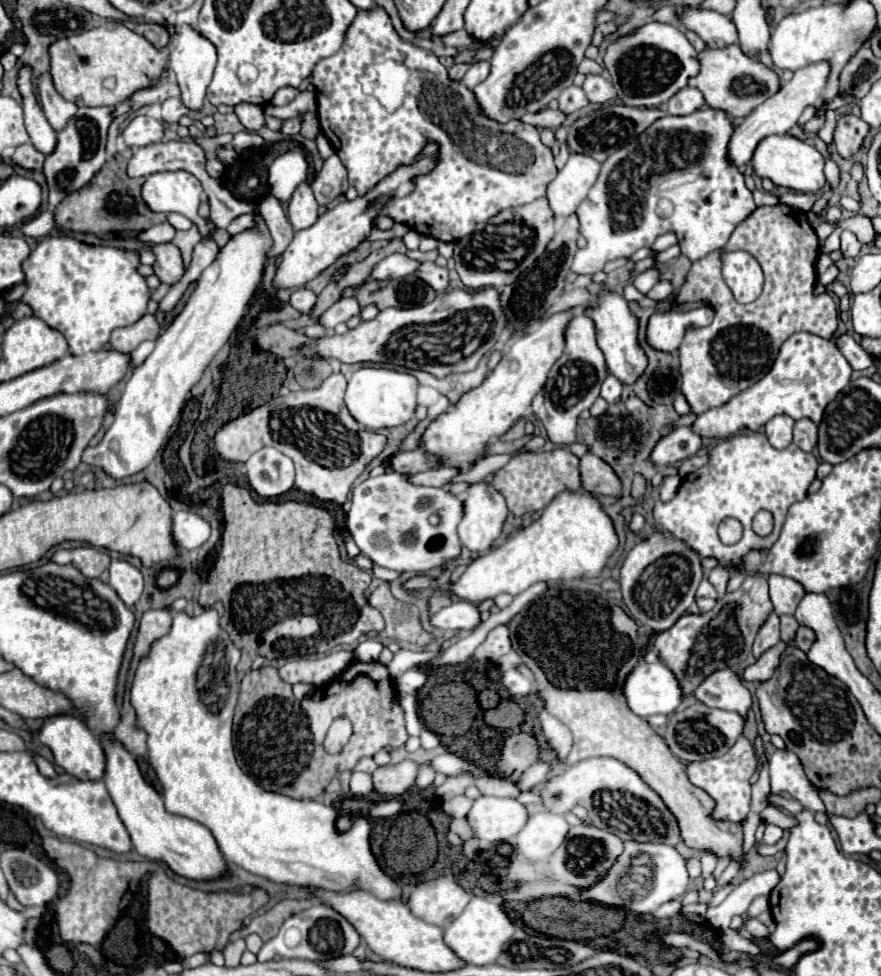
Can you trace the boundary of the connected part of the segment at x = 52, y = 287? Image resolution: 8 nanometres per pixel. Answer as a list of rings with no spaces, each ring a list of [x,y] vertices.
[[[47,236],[23,264],[25,282],[29,284],[23,302],[67,338],[69,352],[85,354],[107,346],[115,328],[133,324],[145,314],[151,290],[145,278],[135,272],[137,266],[139,256],[135,252],[89,246],[71,236]]]

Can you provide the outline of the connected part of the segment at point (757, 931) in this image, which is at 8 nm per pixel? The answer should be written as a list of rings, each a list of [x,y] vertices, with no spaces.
[[[749,918],[749,920],[745,922],[745,930],[751,932],[751,936],[755,936],[755,938],[767,938],[767,936],[769,936],[769,934],[767,934],[767,928],[765,928],[757,918]]]

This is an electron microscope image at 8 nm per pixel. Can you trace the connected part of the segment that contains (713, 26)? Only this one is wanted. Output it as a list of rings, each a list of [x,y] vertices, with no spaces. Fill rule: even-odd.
[[[683,6],[677,12],[677,20],[683,28],[693,30],[709,48],[725,48],[737,42],[737,28],[729,16],[723,16],[715,10]]]

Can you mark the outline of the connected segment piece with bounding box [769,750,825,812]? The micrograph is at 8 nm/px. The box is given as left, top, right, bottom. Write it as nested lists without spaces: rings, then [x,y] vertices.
[[[775,750],[769,758],[769,774],[771,774],[771,794],[789,792],[811,812],[825,812],[823,800],[819,798],[817,788],[809,782],[803,772],[803,766],[795,752],[791,750]]]

